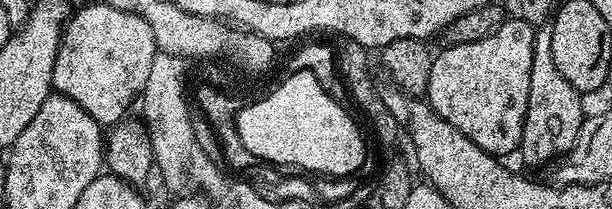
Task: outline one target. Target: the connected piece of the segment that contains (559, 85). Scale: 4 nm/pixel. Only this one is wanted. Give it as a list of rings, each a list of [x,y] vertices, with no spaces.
[[[545,23],[536,29],[534,59],[530,71],[530,99],[526,99],[526,119],[518,150],[518,157],[528,165],[544,165],[547,161],[554,160],[559,153],[571,154],[586,116],[584,105],[580,102],[583,101],[582,94],[570,87],[570,83],[566,83],[554,63],[554,51],[550,51],[551,38],[551,24]]]

